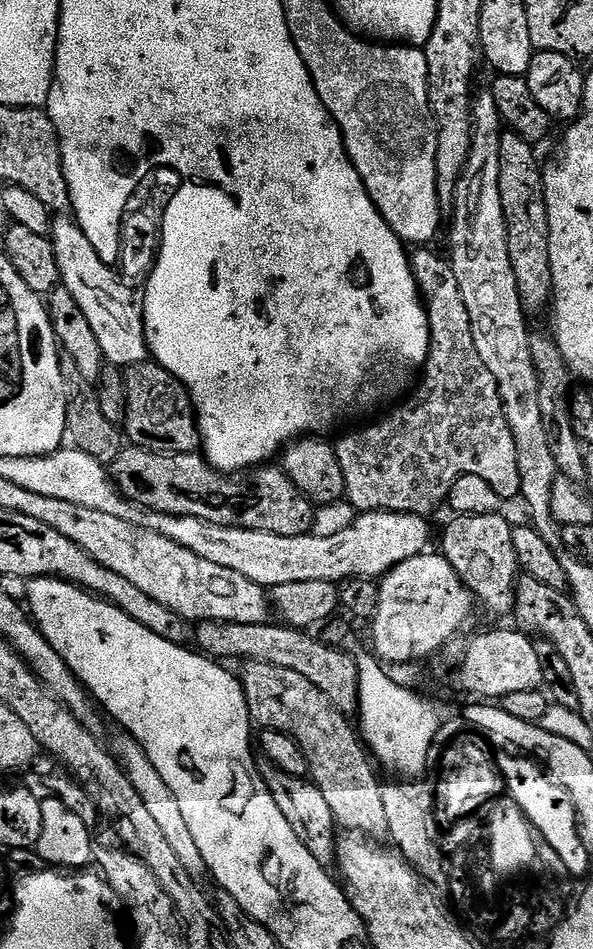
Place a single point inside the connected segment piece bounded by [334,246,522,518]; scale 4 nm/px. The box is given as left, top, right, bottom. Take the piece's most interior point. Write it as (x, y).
(454, 424)

